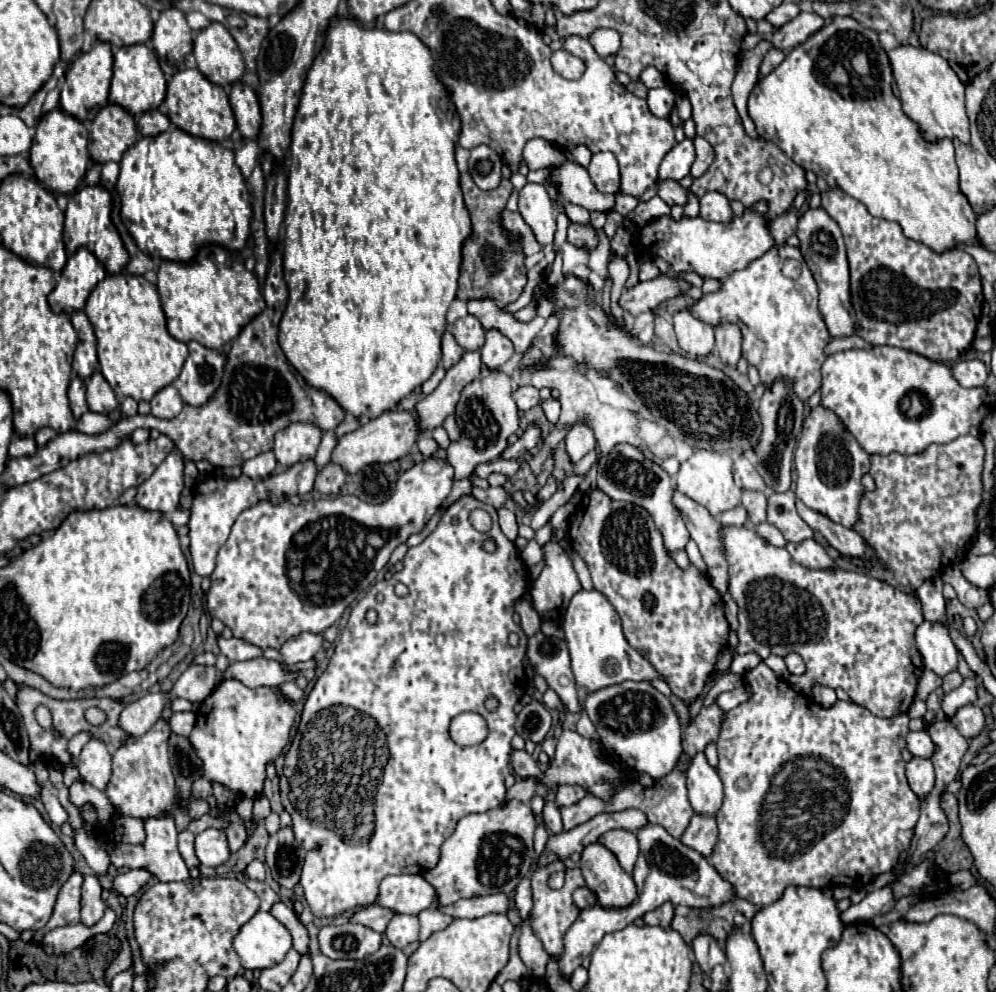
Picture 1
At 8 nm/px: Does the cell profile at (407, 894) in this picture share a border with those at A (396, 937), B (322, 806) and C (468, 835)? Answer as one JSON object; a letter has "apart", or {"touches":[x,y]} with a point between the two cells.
{"A":{"touches":[407,913]},"B":{"touches":[394,874]},"C":{"touches":[433,886]}}

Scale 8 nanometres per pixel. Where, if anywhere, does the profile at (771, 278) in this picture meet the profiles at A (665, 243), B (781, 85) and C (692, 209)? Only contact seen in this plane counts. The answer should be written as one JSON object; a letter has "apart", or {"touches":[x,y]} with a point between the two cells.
{"A":{"touches":[748,264]},"B":"apart","C":"apart"}

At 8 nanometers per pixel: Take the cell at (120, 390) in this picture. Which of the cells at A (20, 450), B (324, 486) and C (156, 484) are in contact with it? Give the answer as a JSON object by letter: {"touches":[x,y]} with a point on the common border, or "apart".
{"A":"apart","B":"apart","C":"apart"}

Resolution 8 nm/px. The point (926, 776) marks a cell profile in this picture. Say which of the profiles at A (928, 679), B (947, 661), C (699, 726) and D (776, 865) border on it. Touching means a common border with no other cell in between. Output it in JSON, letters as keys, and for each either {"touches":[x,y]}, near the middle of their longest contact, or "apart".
{"A":"apart","B":"apart","C":"apart","D":{"touches":[907,784]}}

